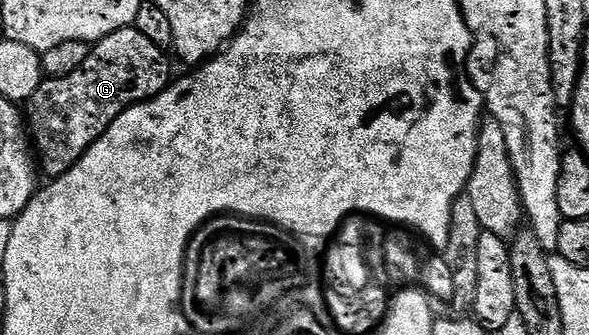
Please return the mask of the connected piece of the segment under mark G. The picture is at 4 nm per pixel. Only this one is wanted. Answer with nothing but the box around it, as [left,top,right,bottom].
[27,27,171,178]

